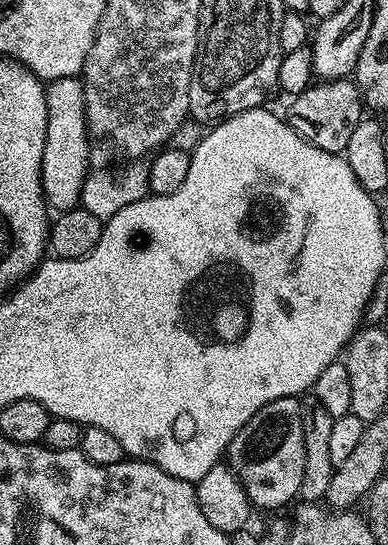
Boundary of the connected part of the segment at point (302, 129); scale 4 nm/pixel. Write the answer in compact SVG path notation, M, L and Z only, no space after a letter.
M350 78L346 79L329 79L326 81L316 82L314 85L307 87L304 91L294 96L290 100L291 108L285 112L285 118L291 124L298 135L305 141L309 141L317 149L328 151L334 155L346 152L349 145L349 137L353 134L353 129L357 129L359 122L365 118L365 104L363 96L358 87Z

